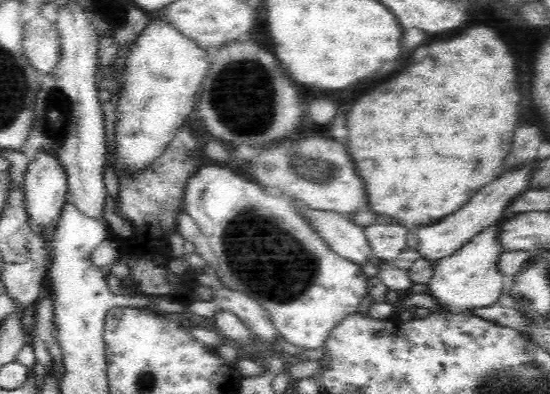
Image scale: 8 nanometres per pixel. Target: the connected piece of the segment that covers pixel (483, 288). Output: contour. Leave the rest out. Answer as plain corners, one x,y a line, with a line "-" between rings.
499,222
481,230
471,242
467,242
461,250
457,250
453,256
441,258
433,270
431,280
427,282
427,292
437,298
437,302
443,306
441,310
453,312
453,314
469,314
473,308
485,308
501,302
503,294
503,272
497,268
497,262
501,258
503,248
499,238

